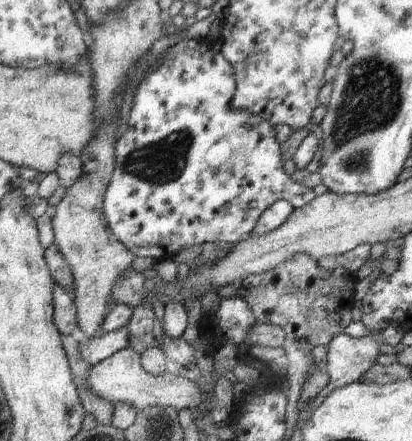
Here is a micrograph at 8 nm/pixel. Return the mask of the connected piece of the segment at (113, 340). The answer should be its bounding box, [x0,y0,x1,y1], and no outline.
[72,328,129,365]

